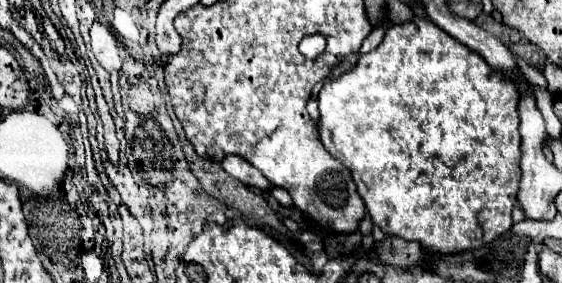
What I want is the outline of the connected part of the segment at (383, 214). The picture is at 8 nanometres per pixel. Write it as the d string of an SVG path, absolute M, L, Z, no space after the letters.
M413 18L407 24L399 26L389 26L385 32L383 42L369 54L363 54L359 58L359 64L339 76L337 80L329 80L321 92L319 92L319 140L325 146L325 150L339 160L343 166L351 170L353 182L357 186L357 192L361 200L365 202L367 212L371 214L371 220L375 226L383 230L385 236L397 236L409 242L419 242L425 252L431 254L459 254L467 250L475 250L481 246L491 244L495 238L503 236L507 230L511 230L513 220L511 212L513 206L517 204L517 192L519 192L519 116L515 116L515 86L507 84L497 72L493 72L491 78L491 68L489 64L475 52L471 52L467 46L461 42L455 42L449 34L445 34L439 26L435 26L429 18Z

